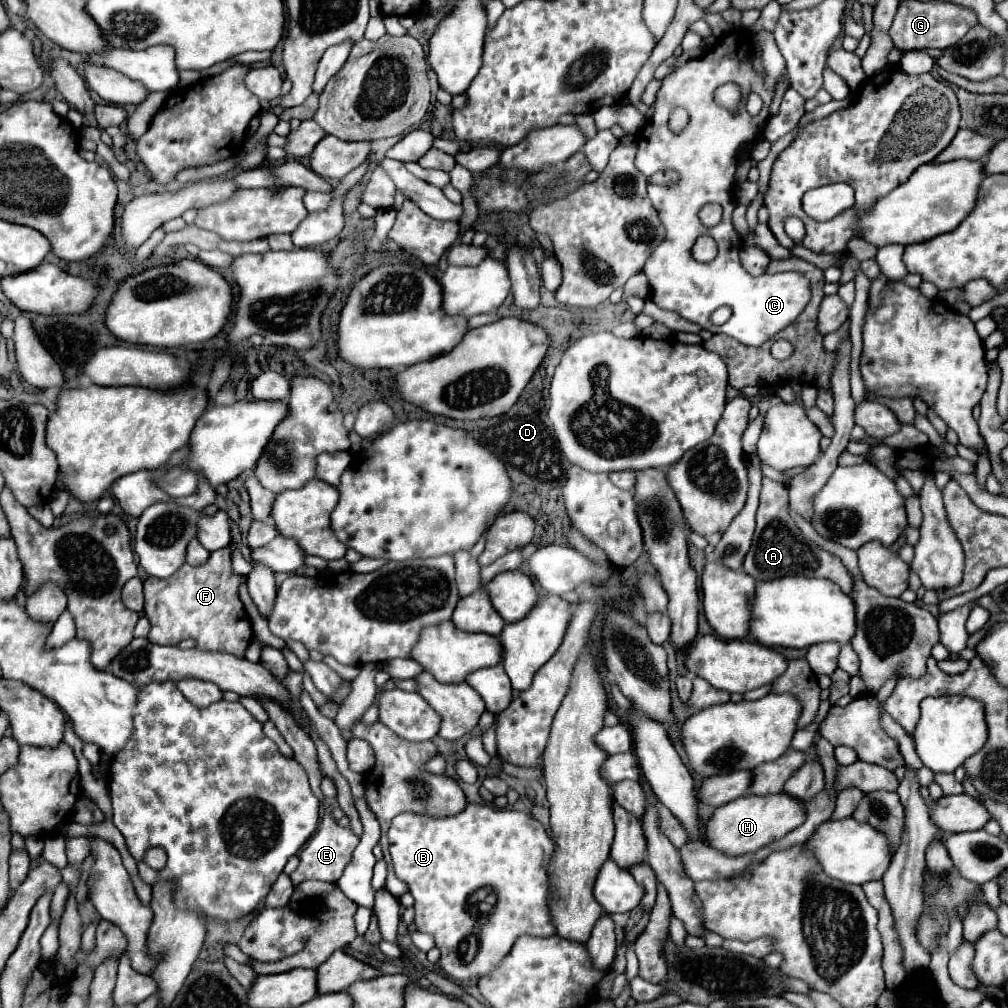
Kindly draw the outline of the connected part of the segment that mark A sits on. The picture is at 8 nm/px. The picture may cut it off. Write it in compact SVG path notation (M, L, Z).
M764 478L762 492L760 492L760 506L756 512L756 532L754 532L752 548L746 554L742 570L756 580L774 580L774 578L784 578L784 576L828 578L836 582L846 594L850 594L852 576L842 564L842 560L822 550L820 546L816 546L812 540L804 538L802 532L796 528L794 520L788 516L786 504L788 504L788 488L780 482Z

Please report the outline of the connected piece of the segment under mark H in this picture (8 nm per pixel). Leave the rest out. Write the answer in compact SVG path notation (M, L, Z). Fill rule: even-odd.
M746 794L744 798L738 798L734 802L728 802L712 812L712 816L706 822L706 842L726 854L726 856L742 856L742 854L754 854L754 850L768 846L770 842L776 842L778 838L784 838L790 830L794 830L798 824L802 824L806 818L804 804L788 794L768 794L768 796L752 796Z

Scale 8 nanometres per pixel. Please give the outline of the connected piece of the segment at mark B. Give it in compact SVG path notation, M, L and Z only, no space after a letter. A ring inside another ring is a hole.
M468 804L460 814L446 818L430 818L424 814L398 814L388 830L390 854L396 876L408 884L414 896L416 918L414 924L420 932L428 932L436 938L440 950L438 968L444 976L454 980L478 980L498 968L502 958L512 950L518 936L552 936L554 926L548 914L548 872L550 854L554 852L554 842L546 834L544 826L526 812L500 810L490 804ZM480 888L490 888L496 894L496 902L490 908L474 908L478 902L470 904L470 896Z

